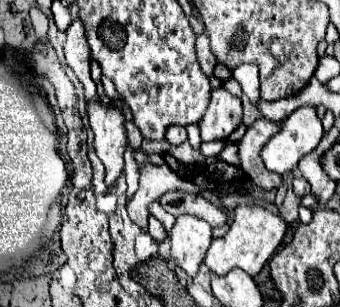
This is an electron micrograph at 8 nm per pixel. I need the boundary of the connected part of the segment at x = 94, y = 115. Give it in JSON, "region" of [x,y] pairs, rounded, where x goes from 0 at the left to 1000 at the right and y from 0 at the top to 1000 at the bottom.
{"region":[[[297,322],[256,336],[262,407],[279,433],[279,498],[303,524],[315,577],[309,596],[321,609],[338,603],[344,577],[362,564],[362,492],[374,479],[374,433],[368,433],[368,381],[356,355],[332,342],[303,342]]]}

